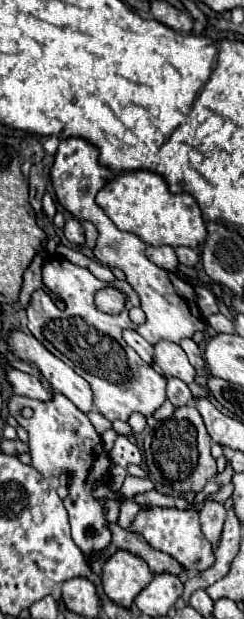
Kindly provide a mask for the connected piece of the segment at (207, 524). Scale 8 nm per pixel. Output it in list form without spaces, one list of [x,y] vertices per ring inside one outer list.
[[[205,502],[203,510],[199,512],[199,522],[201,522],[201,532],[215,546],[219,542],[219,538],[221,538],[223,522],[225,522],[225,508],[223,508],[223,504],[219,504],[219,502]]]

